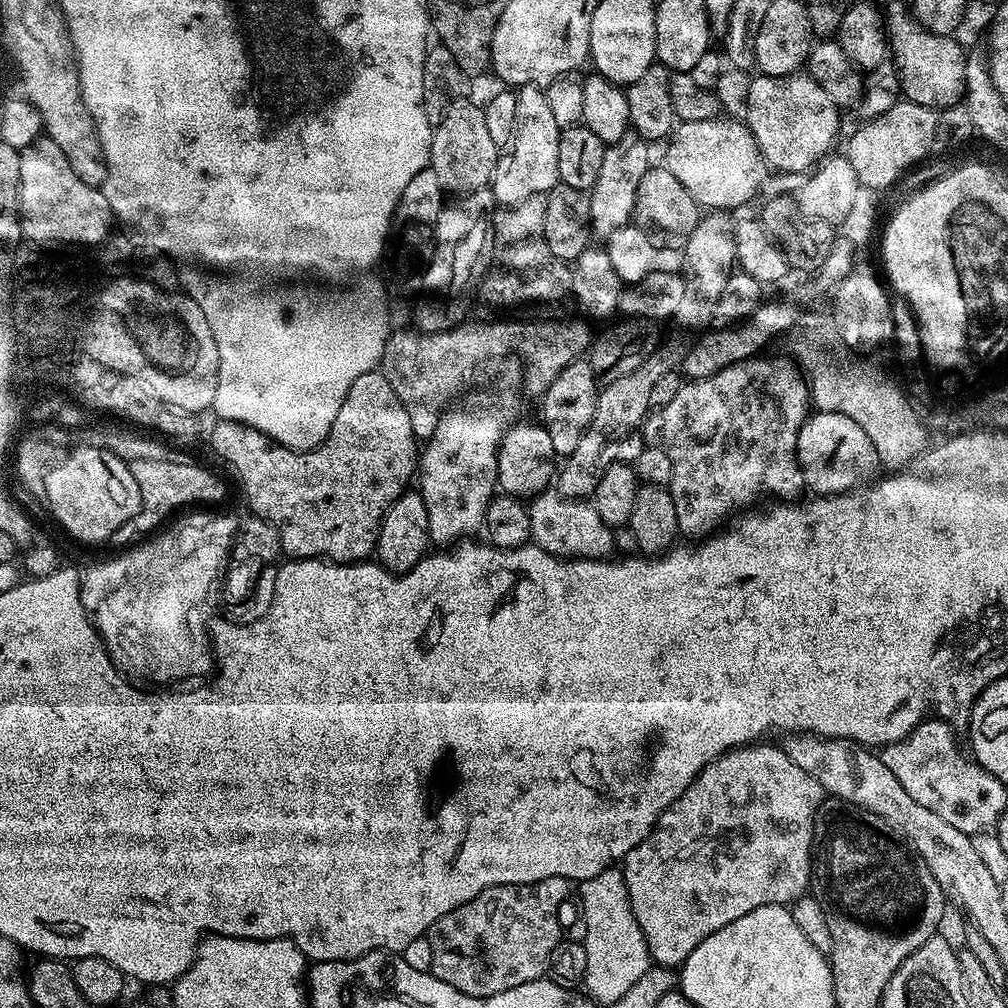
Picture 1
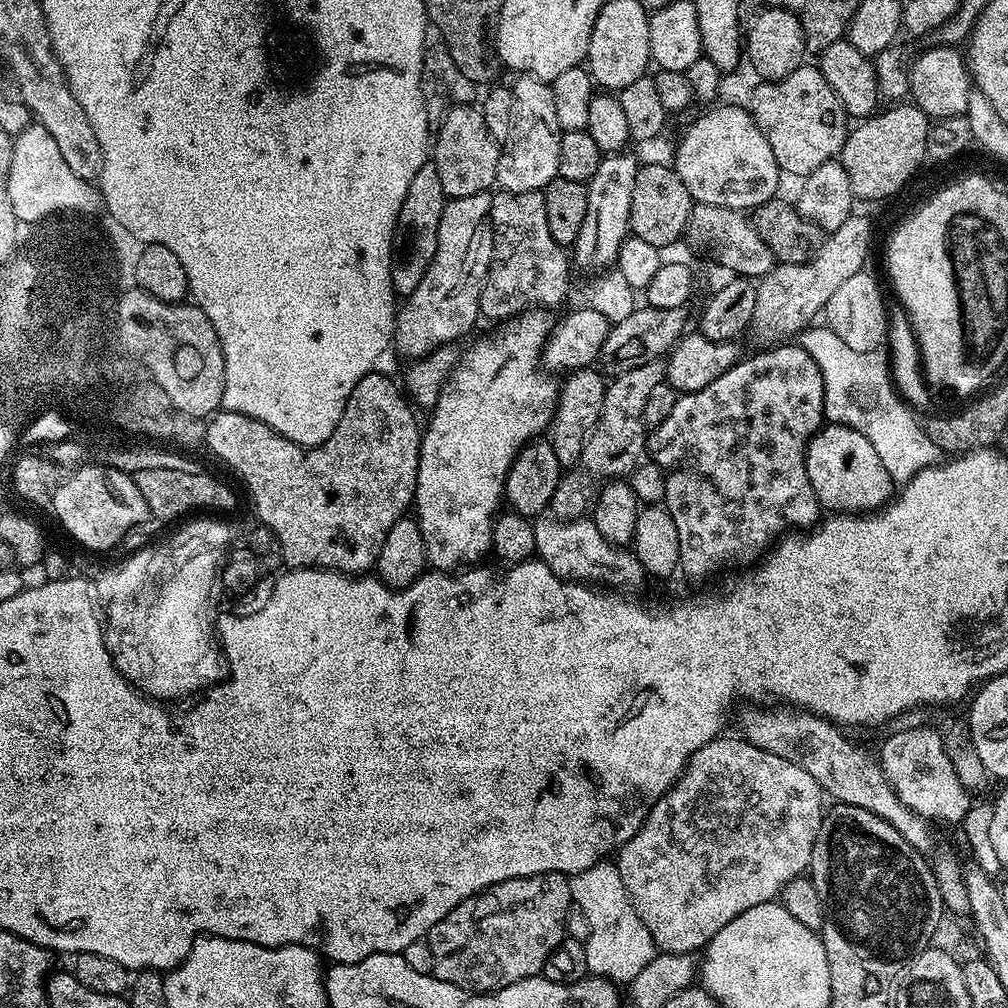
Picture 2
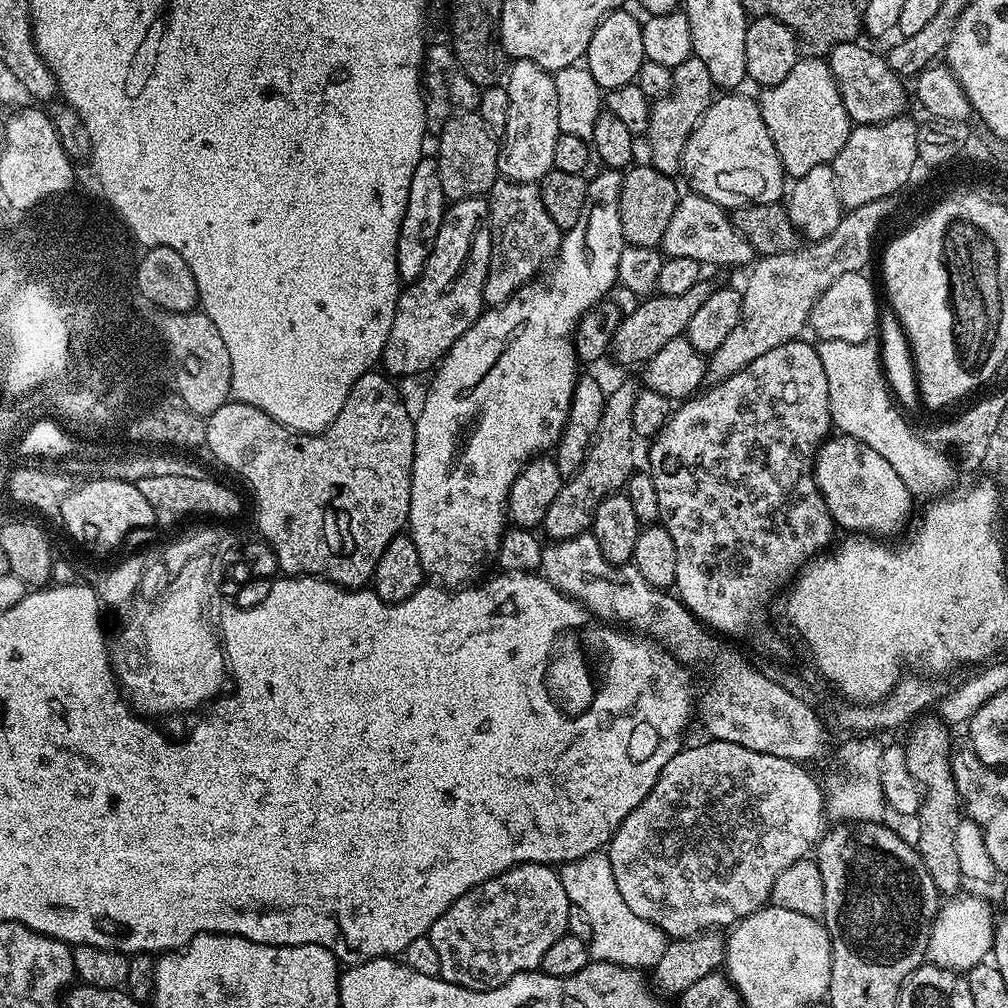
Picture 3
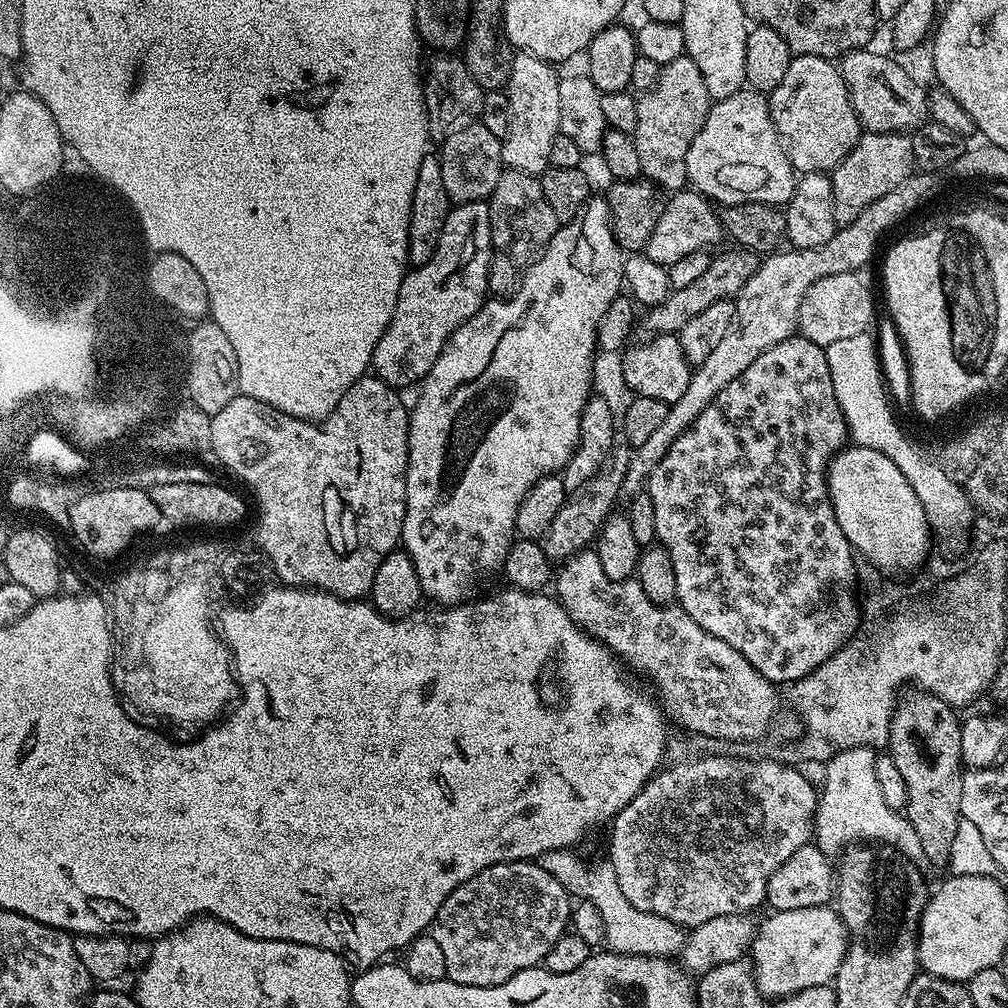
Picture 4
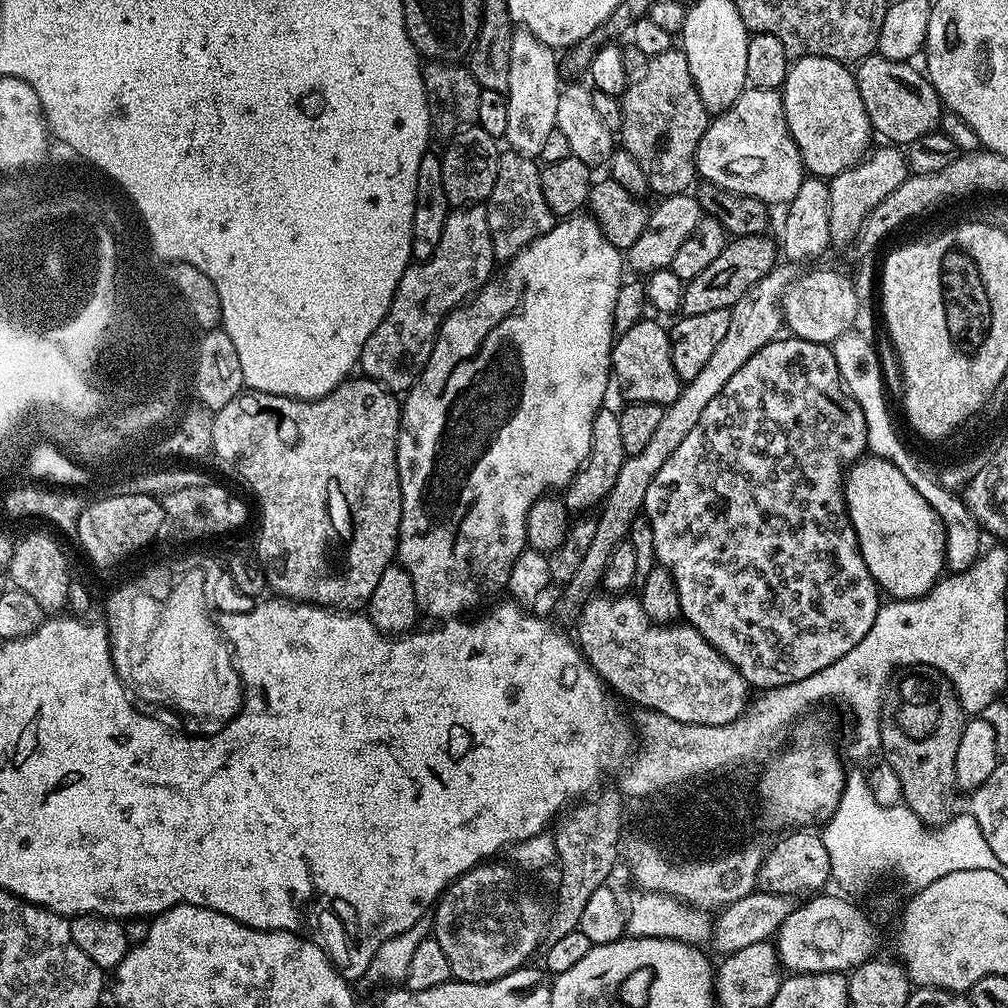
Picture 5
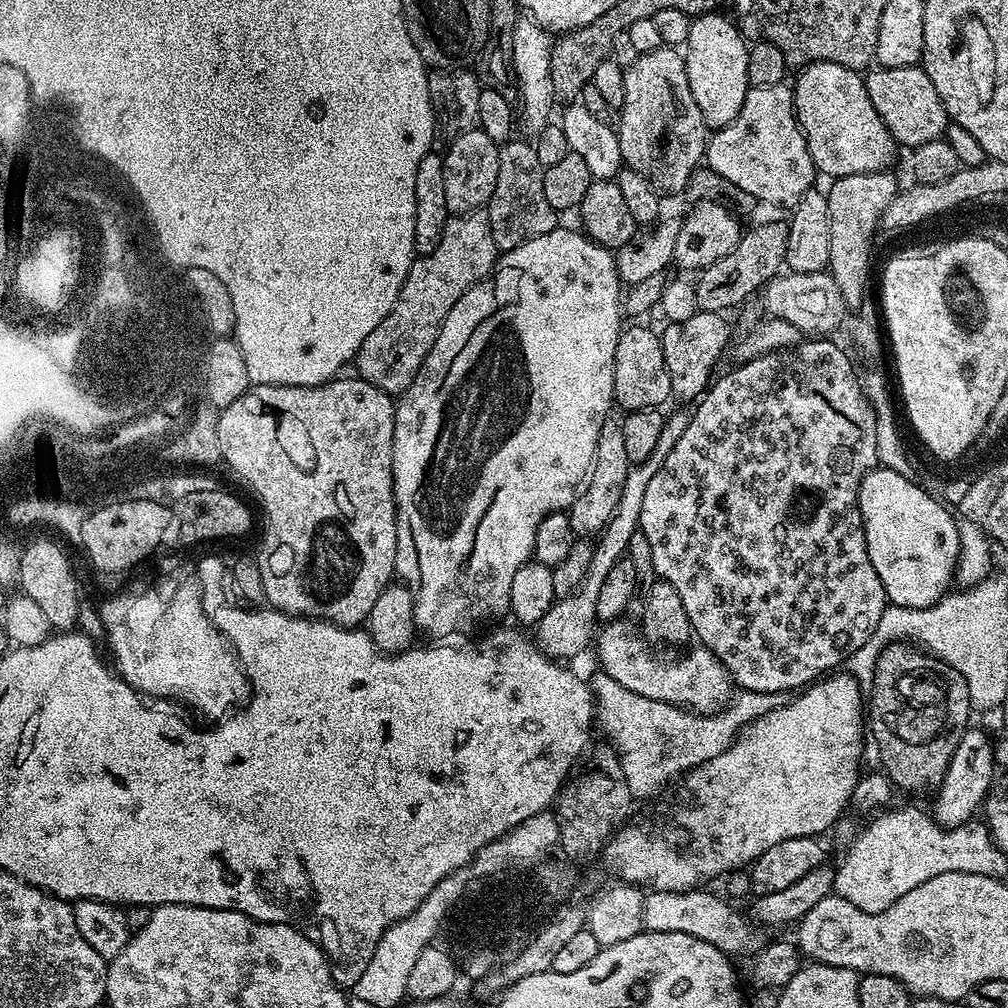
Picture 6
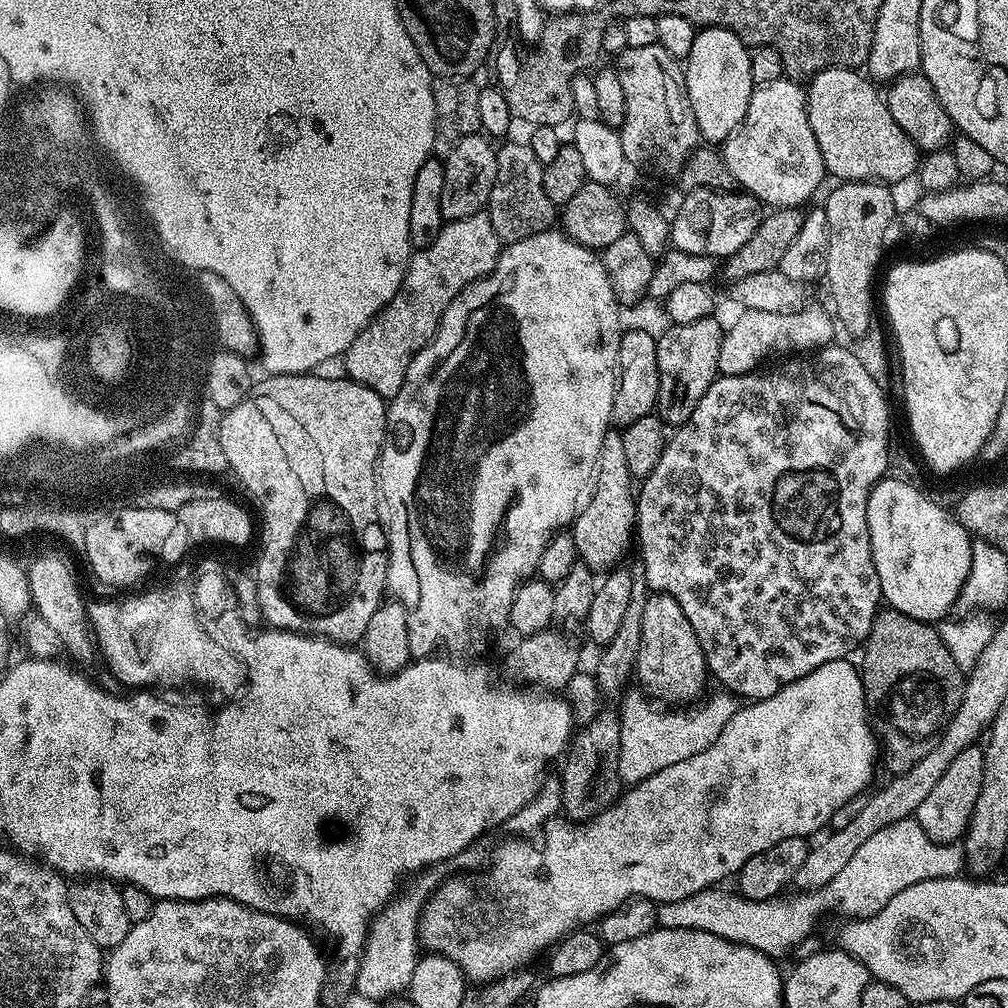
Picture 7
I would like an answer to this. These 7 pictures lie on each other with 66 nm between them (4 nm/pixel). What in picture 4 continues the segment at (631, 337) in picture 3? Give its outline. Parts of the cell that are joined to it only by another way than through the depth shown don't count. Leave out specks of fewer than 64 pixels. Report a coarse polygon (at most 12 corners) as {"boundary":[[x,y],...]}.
{"boundary":[[757,253],[713,255],[690,286],[647,309],[645,333],[679,334],[694,314],[735,298]]}

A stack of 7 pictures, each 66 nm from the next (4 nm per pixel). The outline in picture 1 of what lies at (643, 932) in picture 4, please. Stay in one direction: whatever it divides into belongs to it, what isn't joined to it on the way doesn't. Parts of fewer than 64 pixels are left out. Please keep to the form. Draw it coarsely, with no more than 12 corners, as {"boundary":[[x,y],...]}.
{"boundary":[[623,871],[579,888],[583,987],[618,1002],[650,967]]}

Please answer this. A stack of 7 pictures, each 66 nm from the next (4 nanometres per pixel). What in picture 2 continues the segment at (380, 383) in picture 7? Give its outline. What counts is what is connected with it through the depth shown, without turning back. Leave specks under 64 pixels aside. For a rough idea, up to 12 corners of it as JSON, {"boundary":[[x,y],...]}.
{"boundary":[[492,196],[449,199],[438,250],[398,312],[419,358],[481,319]]}

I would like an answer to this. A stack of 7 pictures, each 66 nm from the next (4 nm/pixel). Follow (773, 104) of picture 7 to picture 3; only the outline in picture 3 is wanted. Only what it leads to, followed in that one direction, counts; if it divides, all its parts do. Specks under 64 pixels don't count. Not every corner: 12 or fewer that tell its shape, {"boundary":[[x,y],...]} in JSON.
{"boundary":[[720,94],[685,144],[688,188],[775,204],[786,173],[760,105]]}

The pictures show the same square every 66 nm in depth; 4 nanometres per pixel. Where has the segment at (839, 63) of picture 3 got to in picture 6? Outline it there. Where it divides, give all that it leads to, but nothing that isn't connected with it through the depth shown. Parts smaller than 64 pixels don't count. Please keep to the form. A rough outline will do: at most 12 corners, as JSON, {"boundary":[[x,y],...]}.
{"boundary":[[917,65],[864,77],[878,116],[911,150],[945,137],[948,111]]}

